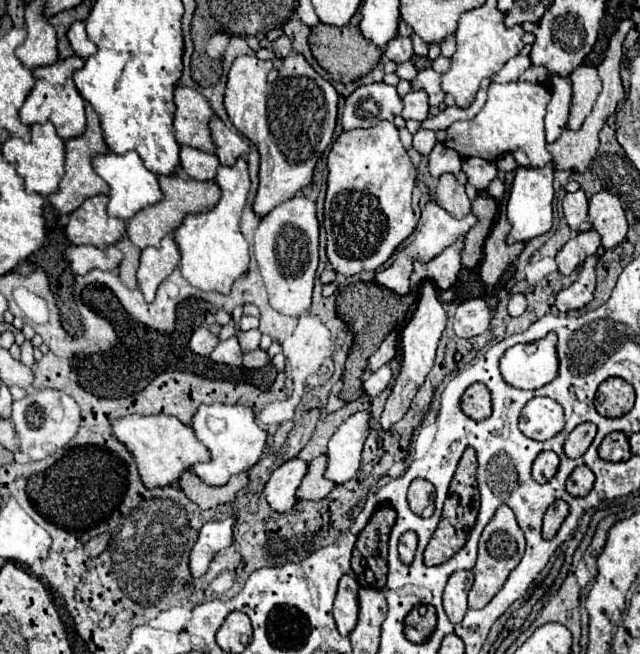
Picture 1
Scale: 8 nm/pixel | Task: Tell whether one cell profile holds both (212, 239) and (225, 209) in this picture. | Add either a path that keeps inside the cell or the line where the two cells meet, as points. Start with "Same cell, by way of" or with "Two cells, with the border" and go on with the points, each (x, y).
Same cell, by way of (218, 224)

